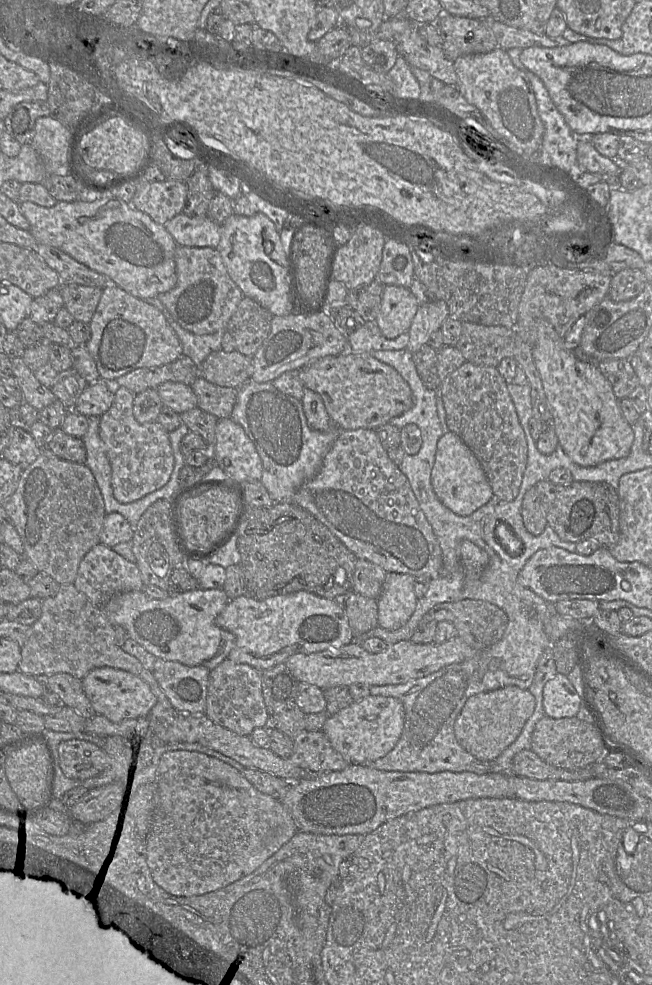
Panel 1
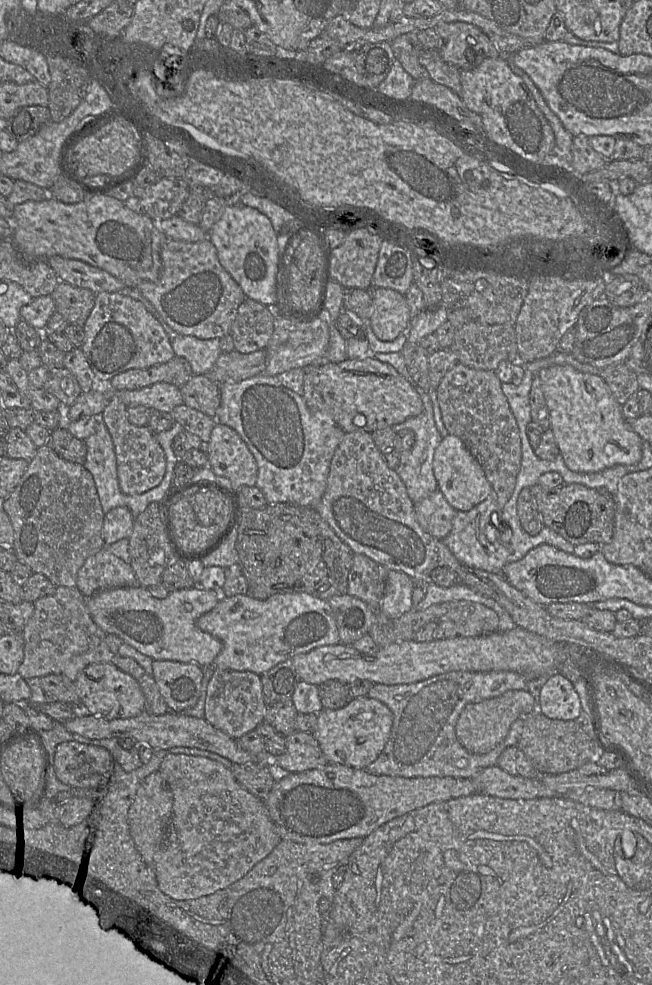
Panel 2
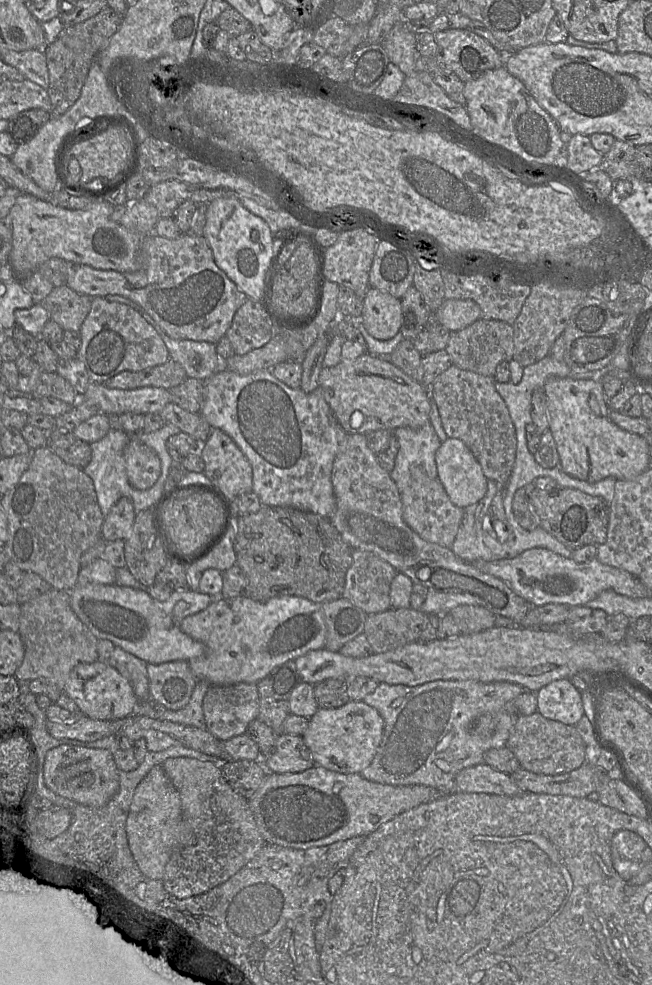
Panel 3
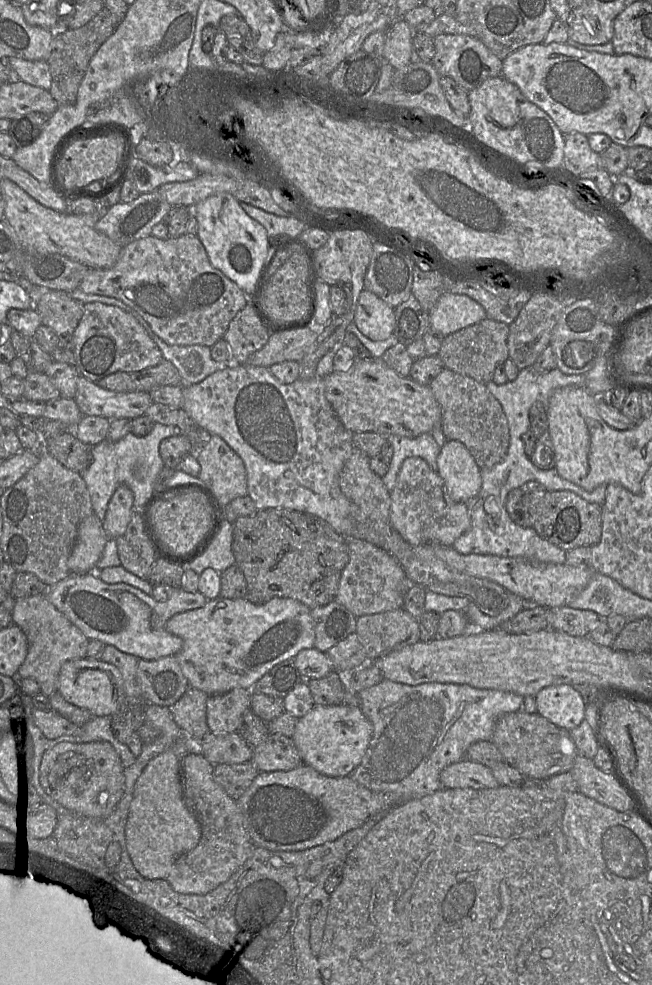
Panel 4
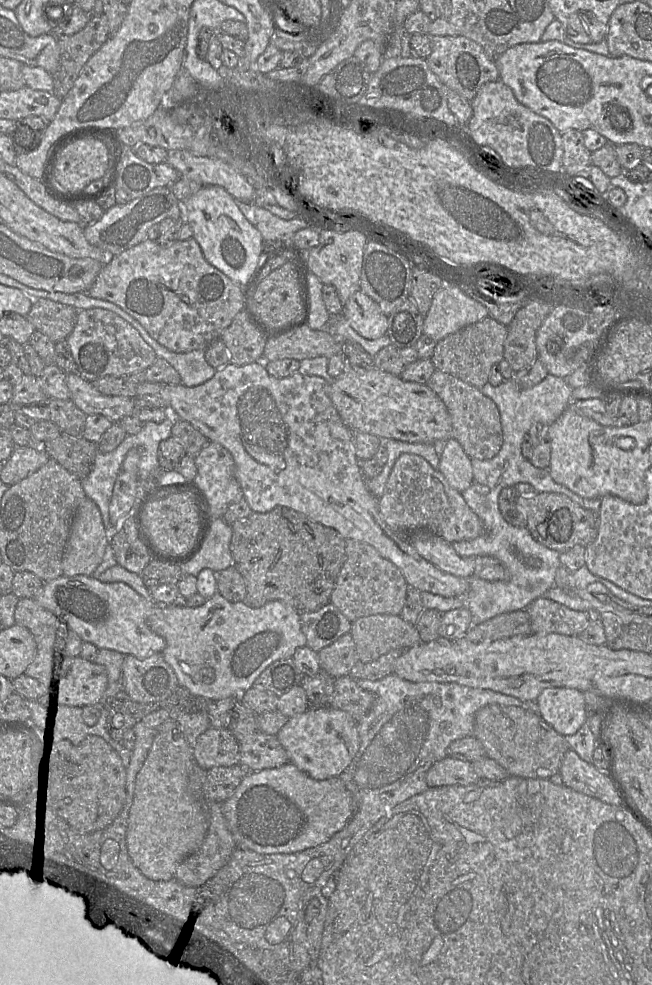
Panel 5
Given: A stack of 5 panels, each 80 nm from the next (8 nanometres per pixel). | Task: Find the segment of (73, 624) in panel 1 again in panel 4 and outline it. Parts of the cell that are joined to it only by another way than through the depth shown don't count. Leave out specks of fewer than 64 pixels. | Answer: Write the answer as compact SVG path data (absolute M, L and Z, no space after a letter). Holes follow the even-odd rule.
M46 594L16 598L12 621L25 633L28 642L28 653L18 670L18 679L33 678L40 684L43 695L53 695L58 692L61 666L68 660L86 658L89 639L49 601Z

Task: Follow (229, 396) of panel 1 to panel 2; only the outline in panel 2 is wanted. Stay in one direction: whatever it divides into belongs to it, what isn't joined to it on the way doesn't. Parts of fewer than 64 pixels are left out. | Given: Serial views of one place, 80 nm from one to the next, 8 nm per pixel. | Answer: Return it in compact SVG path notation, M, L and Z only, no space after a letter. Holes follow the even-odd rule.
M193 375L180 387L184 404L215 418L220 406L220 385L210 375Z

